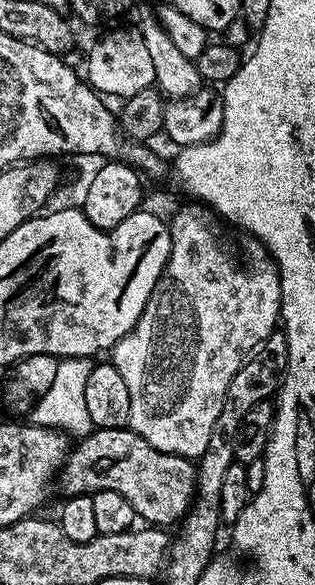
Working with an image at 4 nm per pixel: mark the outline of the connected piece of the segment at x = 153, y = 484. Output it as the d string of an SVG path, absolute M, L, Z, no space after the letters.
M130 428L123 430L93 429L69 449L68 457L58 474L64 481L65 495L94 495L103 490L118 492L134 504L134 512L145 523L168 528L179 523L188 513L196 496L196 466L193 459L155 450L142 436Z

